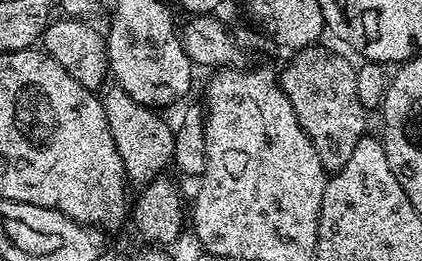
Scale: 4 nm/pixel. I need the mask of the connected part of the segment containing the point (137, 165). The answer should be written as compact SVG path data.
M110 86L100 96L100 101L107 113L107 125L111 129L111 137L115 137L115 145L119 149L119 157L125 166L126 176L130 180L142 179L140 182L148 185L162 173L168 172L165 170L173 163L174 128L168 127L157 116L160 114L154 108L144 107L122 87Z

